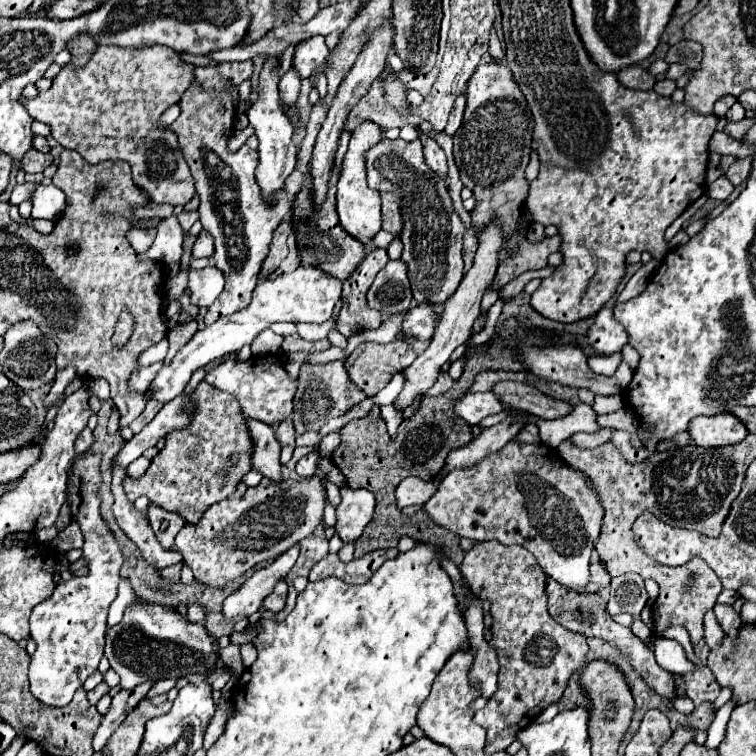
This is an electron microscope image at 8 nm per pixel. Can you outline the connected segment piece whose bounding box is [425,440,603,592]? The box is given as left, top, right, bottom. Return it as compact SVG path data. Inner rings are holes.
M511 440L509 446L489 454L485 462L477 462L469 470L453 470L447 474L439 490L425 504L425 512L443 528L469 540L499 540L503 544L519 544L527 548L539 562L541 570L559 584L579 592L589 580L589 556L599 538L603 510L599 504L599 492L591 478L579 470L569 468L557 450L545 444L521 444Z

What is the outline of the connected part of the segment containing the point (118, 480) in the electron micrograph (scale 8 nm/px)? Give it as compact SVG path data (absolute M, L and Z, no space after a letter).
M121 466L113 468L113 514L117 518L119 528L137 544L141 550L141 556L147 558L147 564L151 564L155 570L163 570L167 566L173 566L181 562L181 554L175 550L161 550L161 544L157 542L155 534L151 532L151 526L147 524L147 518L135 510L133 502L127 500L123 490L123 478L127 476L127 470Z

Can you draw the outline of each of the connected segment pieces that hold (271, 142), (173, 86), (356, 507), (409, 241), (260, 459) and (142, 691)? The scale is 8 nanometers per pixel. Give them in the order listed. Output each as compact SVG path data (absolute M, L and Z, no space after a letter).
M269 58L263 66L261 78L259 78L259 98L255 104L251 104L247 116L249 116L249 124L255 126L255 134L259 138L259 166L257 166L257 184L261 188L261 196L267 204L275 204L275 192L283 190L283 184L287 180L287 176L295 170L295 156L297 156L297 146L293 144L291 136L295 132L293 124L289 122L285 110L281 110L279 104L279 70L277 70L277 62L273 58Z
M99 46L85 68L73 70L69 64L63 66L61 72L55 76L53 86L47 92L37 94L35 98L21 96L21 104L29 110L29 116L51 126L51 136L63 148L77 150L91 164L107 160L101 156L113 156L109 160L125 160L131 166L133 182L139 188L147 190L153 202L185 206L195 196L193 176L187 168L187 162L179 154L177 136L167 128L157 128L157 120L169 106L181 100L191 80L193 80L193 68L189 64L183 64L179 56L167 46L149 46L141 50Z
M341 490L341 504L337 506L337 526L335 532L341 536L343 544L353 544L361 538L365 526L371 522L375 512L375 498L369 490Z
M381 140L369 150L369 154L365 154L365 166L369 188L377 192L393 192L401 200L405 220L401 232L401 242L405 246L401 260L407 264L413 300L417 304L429 302L433 306L447 302L465 274L461 258L465 226L453 210L445 180L425 164L421 140Z
M253 418L247 420L247 426L249 426L249 432L251 432L253 442L255 442L255 446L253 446L253 468L259 470L271 482L277 482L277 484L283 482L281 462L279 462L281 446L275 440L273 428L259 422L259 420L253 420Z
M145 682L145 684L141 684L141 686L133 688L133 690L121 690L117 696L113 696L111 708L103 716L101 726L97 728L95 738L93 738L93 750L95 752L99 752L105 746L105 742L115 732L115 728L125 720L125 716L147 696L149 688L151 688L151 682Z

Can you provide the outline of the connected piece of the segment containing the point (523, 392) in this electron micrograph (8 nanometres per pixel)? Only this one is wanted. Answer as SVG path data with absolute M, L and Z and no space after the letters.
M497 382L493 386L493 392L505 406L525 410L543 420L565 418L573 412L573 406L569 402L547 398L541 390L527 382Z

